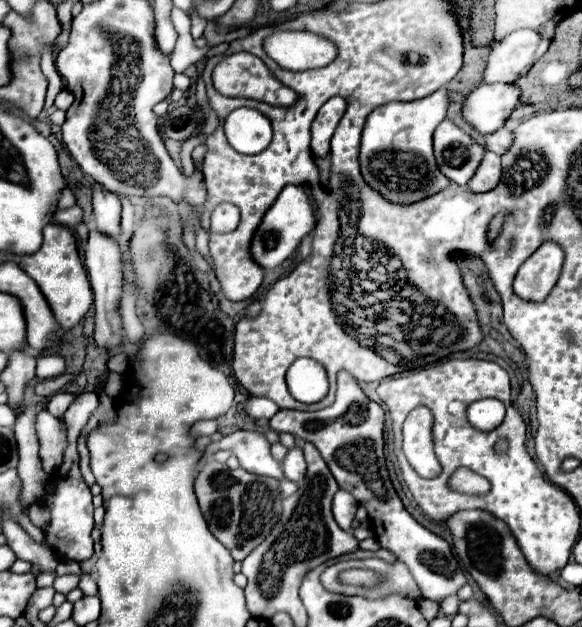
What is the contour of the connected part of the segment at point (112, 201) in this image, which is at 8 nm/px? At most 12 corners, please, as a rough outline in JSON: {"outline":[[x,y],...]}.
{"outline":[[92,186],[96,228],[120,236],[120,200],[114,192]]}

